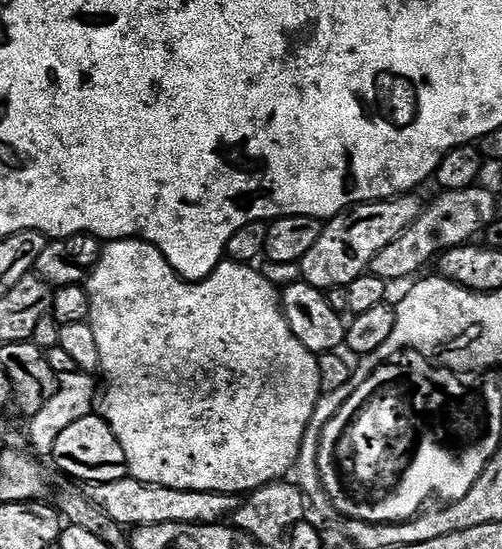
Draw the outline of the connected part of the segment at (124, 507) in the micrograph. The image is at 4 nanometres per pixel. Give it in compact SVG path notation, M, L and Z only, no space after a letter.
M124 477L111 482L96 482L89 487L91 500L98 505L116 524L127 528L151 526L152 524L196 524L216 526L229 519L240 505L237 494L221 494L211 490L177 490L156 484Z

